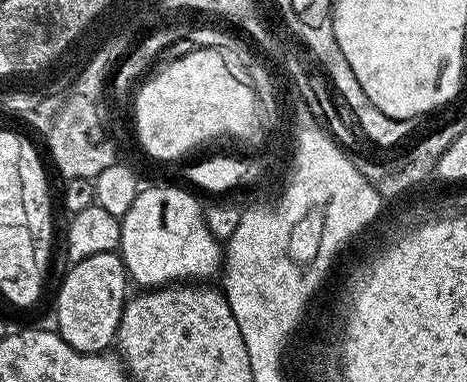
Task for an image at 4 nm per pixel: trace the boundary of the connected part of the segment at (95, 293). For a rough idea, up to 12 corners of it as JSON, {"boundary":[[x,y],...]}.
{"boundary":[[116,252],[68,266],[55,332],[75,351],[114,344],[127,292]]}

